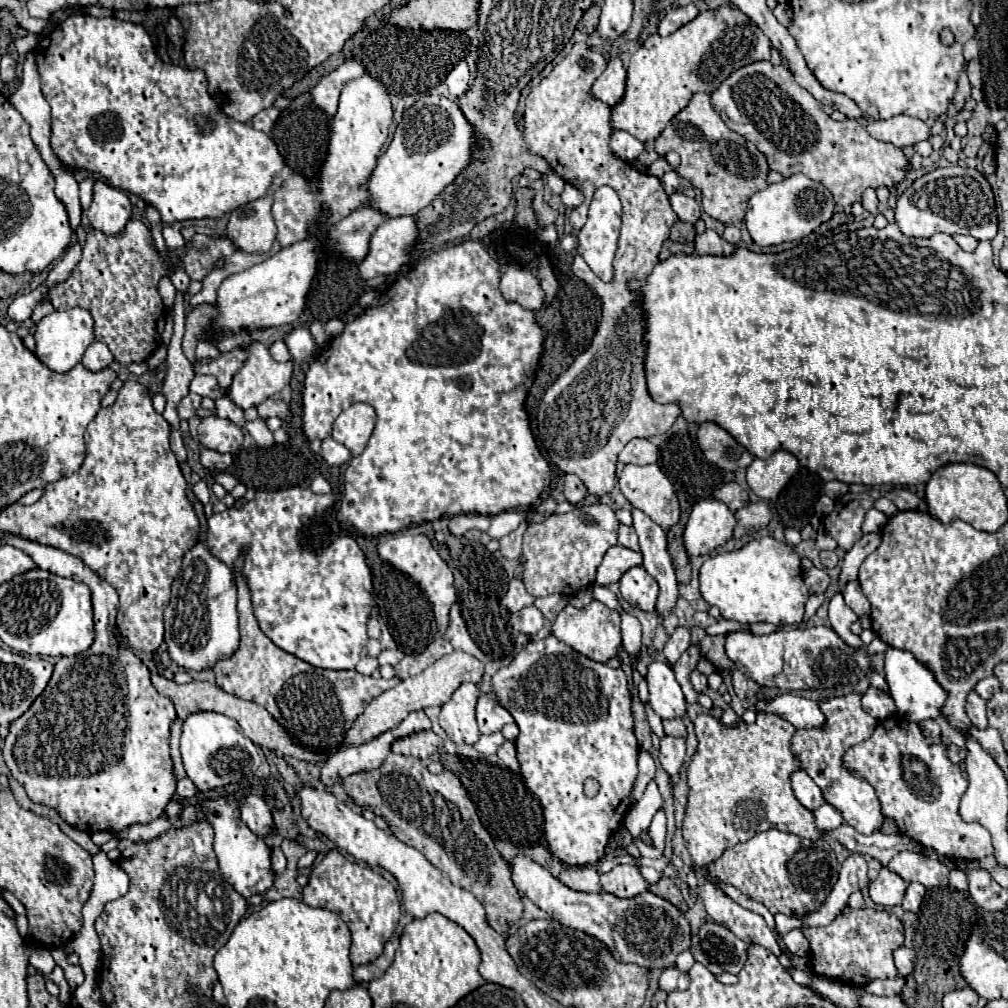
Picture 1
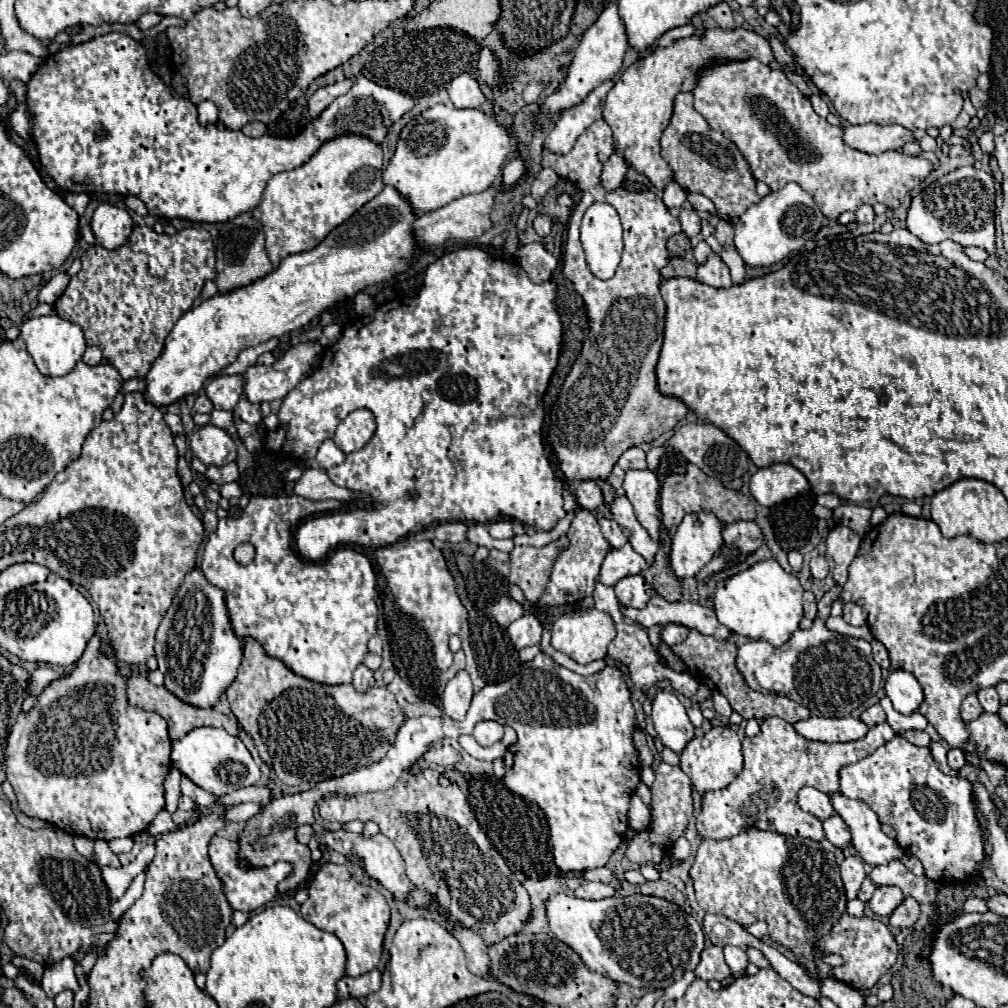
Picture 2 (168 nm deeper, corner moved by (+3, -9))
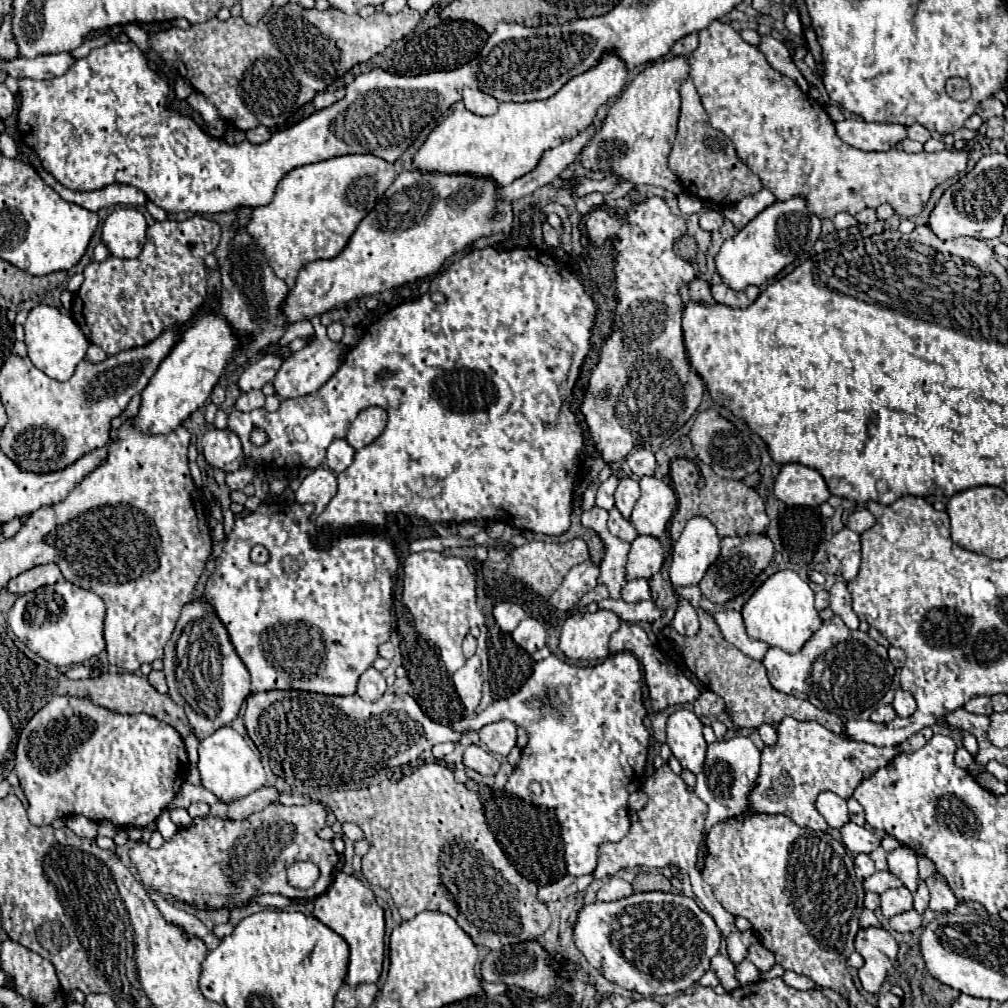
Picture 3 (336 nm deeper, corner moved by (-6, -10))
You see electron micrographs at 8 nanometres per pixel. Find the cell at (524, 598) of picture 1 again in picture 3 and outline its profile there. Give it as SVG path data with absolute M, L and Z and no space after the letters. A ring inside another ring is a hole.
M499 602L499 604L495 606L493 614L495 614L495 620L497 620L497 624L499 624L499 628L501 628L503 632L513 632L513 630L517 628L517 624L519 624L523 618L527 618L525 610L523 610L521 606L513 604L513 602Z

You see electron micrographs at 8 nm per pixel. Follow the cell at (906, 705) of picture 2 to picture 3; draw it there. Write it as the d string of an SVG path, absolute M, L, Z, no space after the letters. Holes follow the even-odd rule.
M899 688L899 690L895 692L893 708L895 708L897 716L901 716L901 718L907 718L907 716L911 716L911 714L915 712L917 704L915 704L915 698L913 698L909 692L905 692L905 690L901 690L901 688Z

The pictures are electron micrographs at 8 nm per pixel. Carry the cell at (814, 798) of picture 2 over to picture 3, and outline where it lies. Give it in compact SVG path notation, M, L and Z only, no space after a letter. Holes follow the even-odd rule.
M821 792L817 798L817 810L819 814L827 820L827 824L831 828L841 828L843 824L849 822L849 814L847 814L847 802L833 794L833 792Z

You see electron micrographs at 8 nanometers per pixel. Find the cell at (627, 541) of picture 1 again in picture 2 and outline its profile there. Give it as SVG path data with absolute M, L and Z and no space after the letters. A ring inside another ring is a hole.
M600 519L600 527L602 527L602 533L604 537L608 539L608 543L614 547L614 549L620 549L622 545L628 543L628 537L624 537L620 525L616 525L616 521L608 521L608 519Z

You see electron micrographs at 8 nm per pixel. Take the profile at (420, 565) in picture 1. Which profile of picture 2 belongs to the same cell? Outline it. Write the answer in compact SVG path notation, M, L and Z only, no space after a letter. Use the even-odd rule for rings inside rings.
M416 541L400 549L378 547L374 549L374 559L378 567L382 569L398 607L404 613L418 619L424 631L428 633L428 637L432 639L434 659L436 659L438 669L450 667L452 653L448 649L448 639L450 635L456 635L460 631L460 625L468 617L468 613L456 595L454 579L446 567L446 561L440 549L436 549L432 541Z

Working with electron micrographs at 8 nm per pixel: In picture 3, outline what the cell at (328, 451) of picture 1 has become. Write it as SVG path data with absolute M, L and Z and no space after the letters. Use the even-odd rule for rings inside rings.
M335 440L327 448L327 466L339 474L353 462L353 456L355 456L355 450L353 446L349 446L347 440Z

